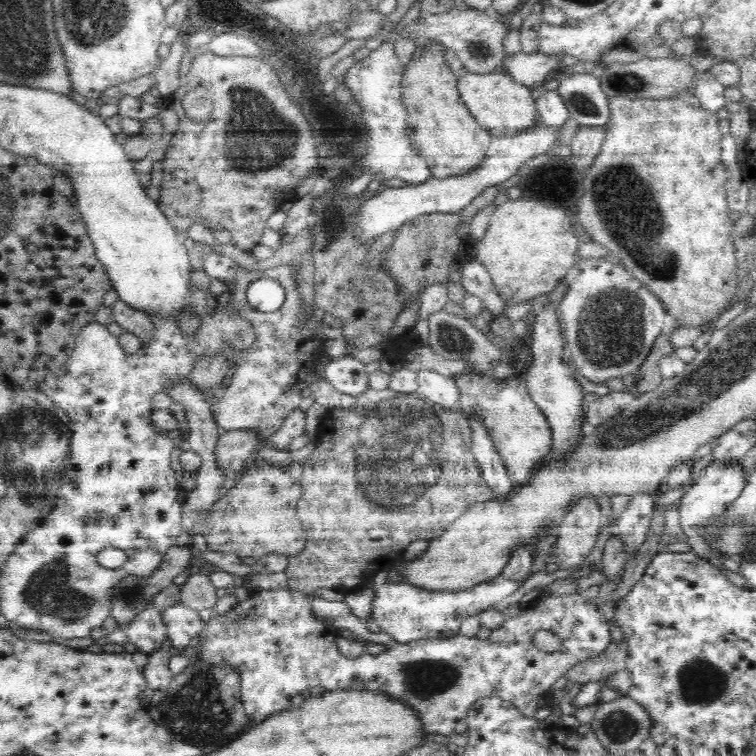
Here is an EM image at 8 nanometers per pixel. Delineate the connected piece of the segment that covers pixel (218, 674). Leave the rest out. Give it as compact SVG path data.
M198 655L191 659L182 674L174 677L166 688L168 696L158 705L162 712L161 724L170 731L174 740L202 748L202 753L207 755L216 746L219 748L227 745L229 742L226 740L234 740L234 736L246 728L249 718L242 705L241 679L236 670L236 668L224 668L223 671L221 668L215 668L215 666L203 662Z

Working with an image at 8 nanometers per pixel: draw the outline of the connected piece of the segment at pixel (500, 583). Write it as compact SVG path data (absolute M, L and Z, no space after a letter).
M382 570L372 578L370 586L375 590L376 597L370 618L374 618L381 631L388 633L398 643L457 635L463 618L495 608L523 585L522 581L510 580L499 575L459 593L430 593L411 590L411 587L405 586L400 580L393 584L386 579L388 573Z

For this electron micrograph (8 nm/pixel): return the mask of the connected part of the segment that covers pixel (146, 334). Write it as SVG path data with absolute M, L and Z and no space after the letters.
M121 300L116 301L111 307L112 319L122 325L127 332L130 332L140 339L143 346L154 339L154 323L150 316L141 310L134 310Z

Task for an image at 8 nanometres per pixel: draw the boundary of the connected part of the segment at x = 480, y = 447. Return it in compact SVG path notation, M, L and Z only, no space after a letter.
M470 414L470 429L472 429L472 453L482 471L482 477L492 489L494 499L507 498L514 492L512 489L514 484L494 448L494 443L481 421L481 416Z

